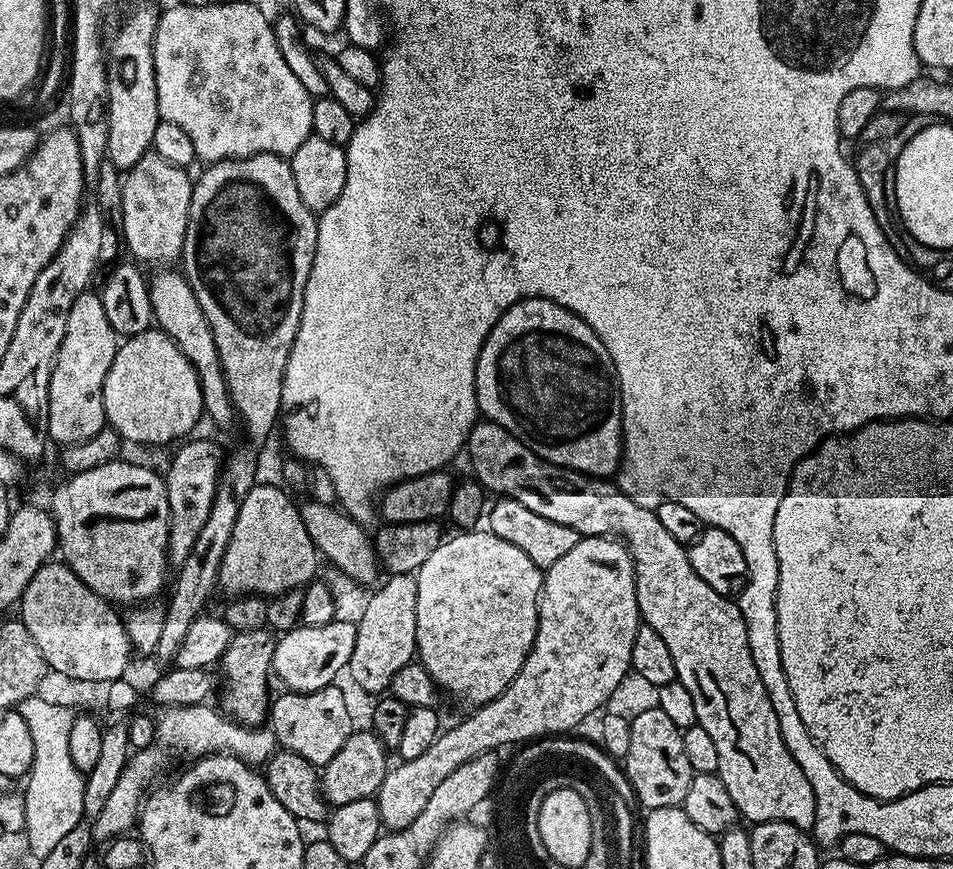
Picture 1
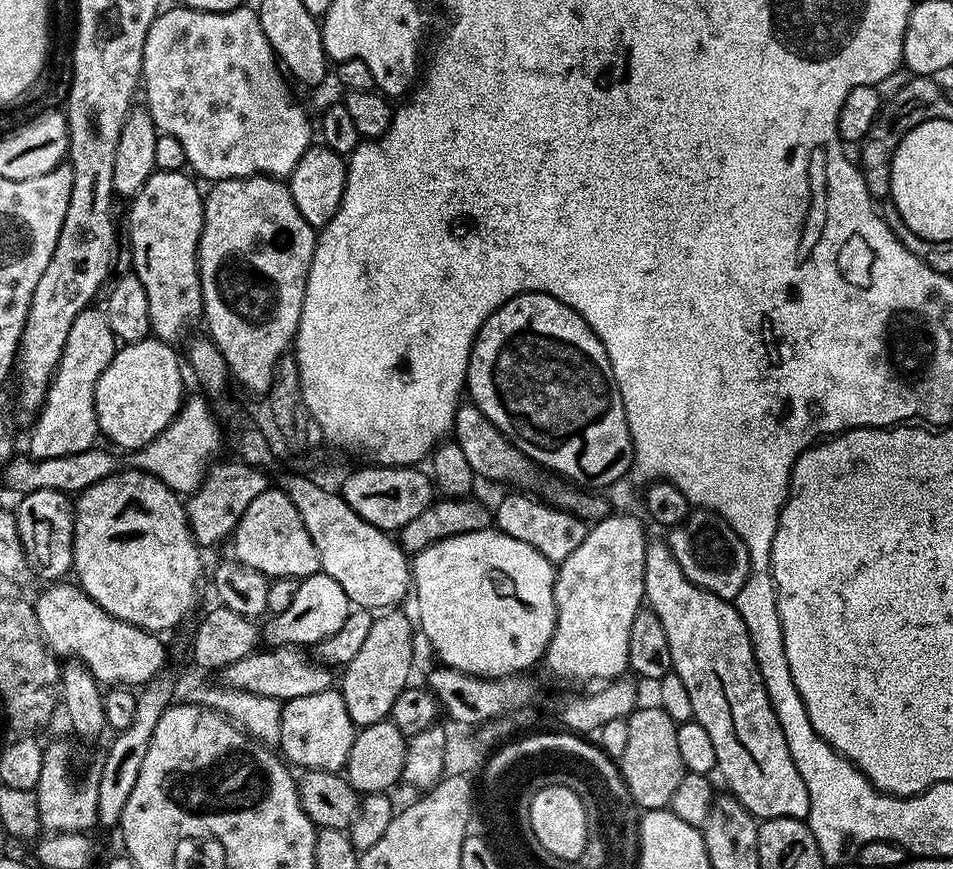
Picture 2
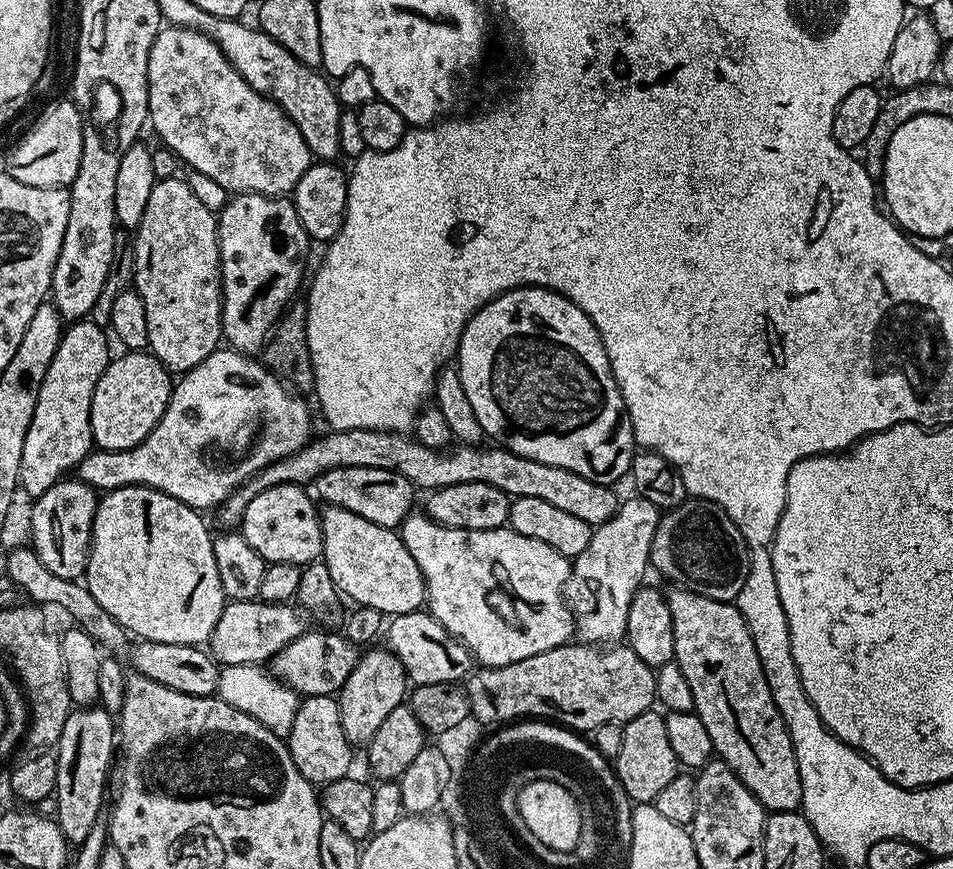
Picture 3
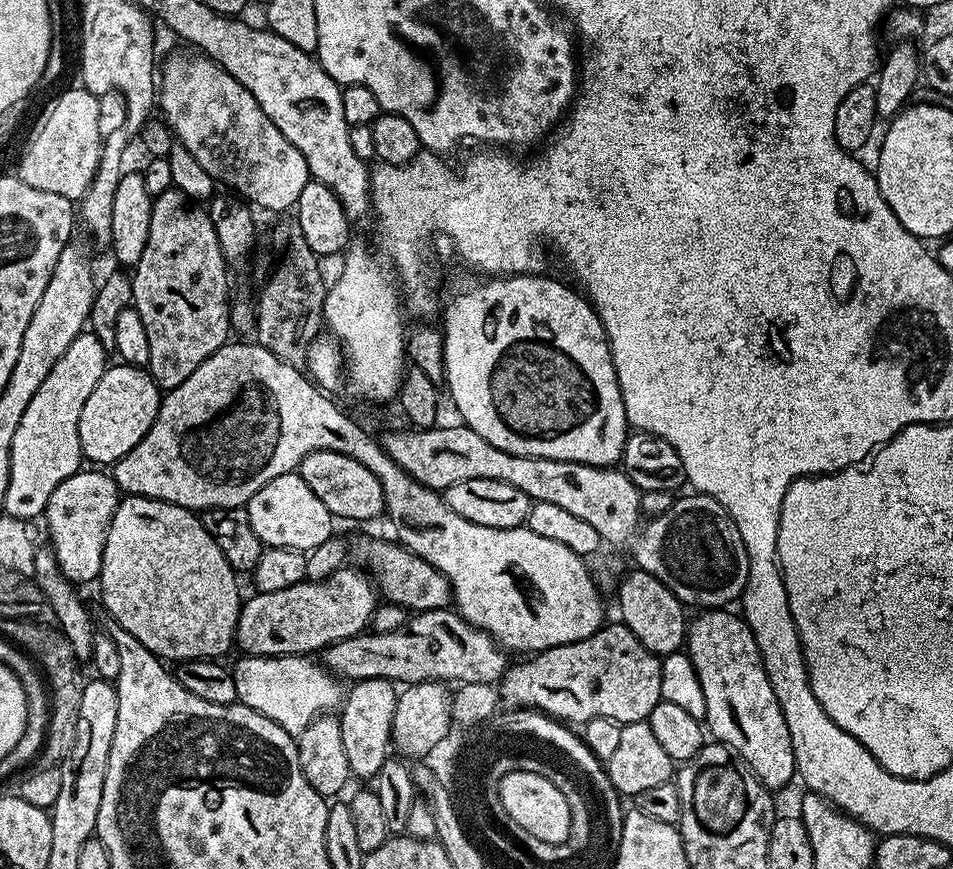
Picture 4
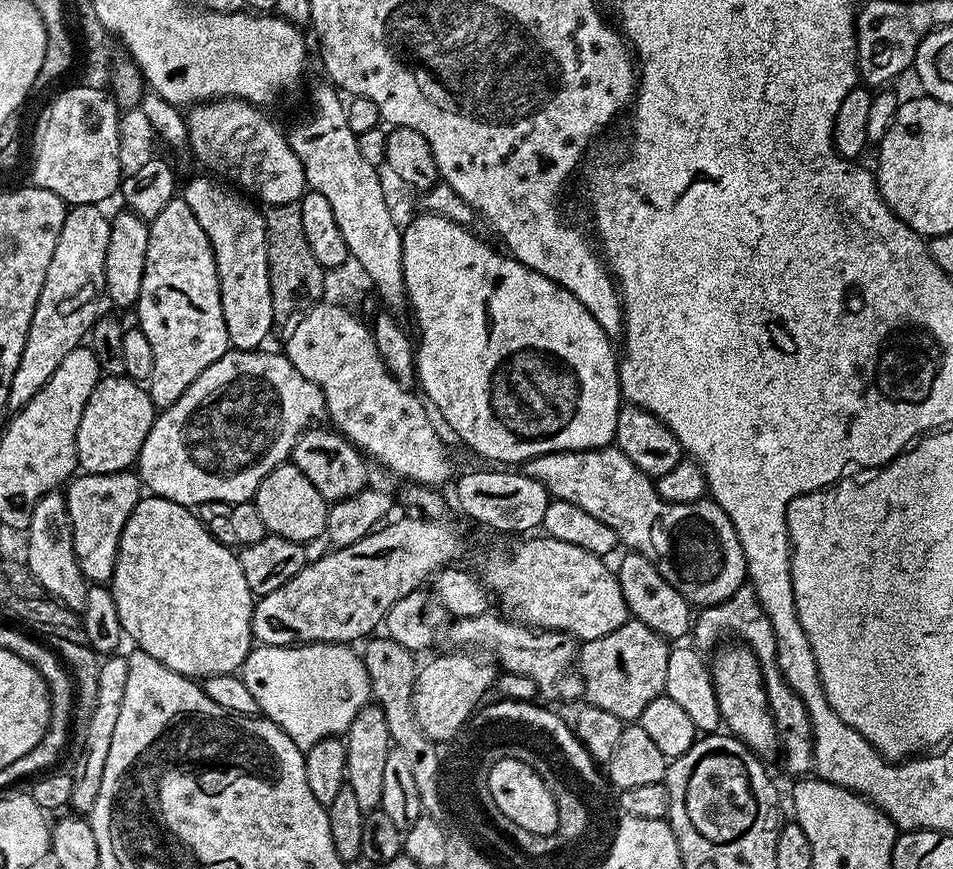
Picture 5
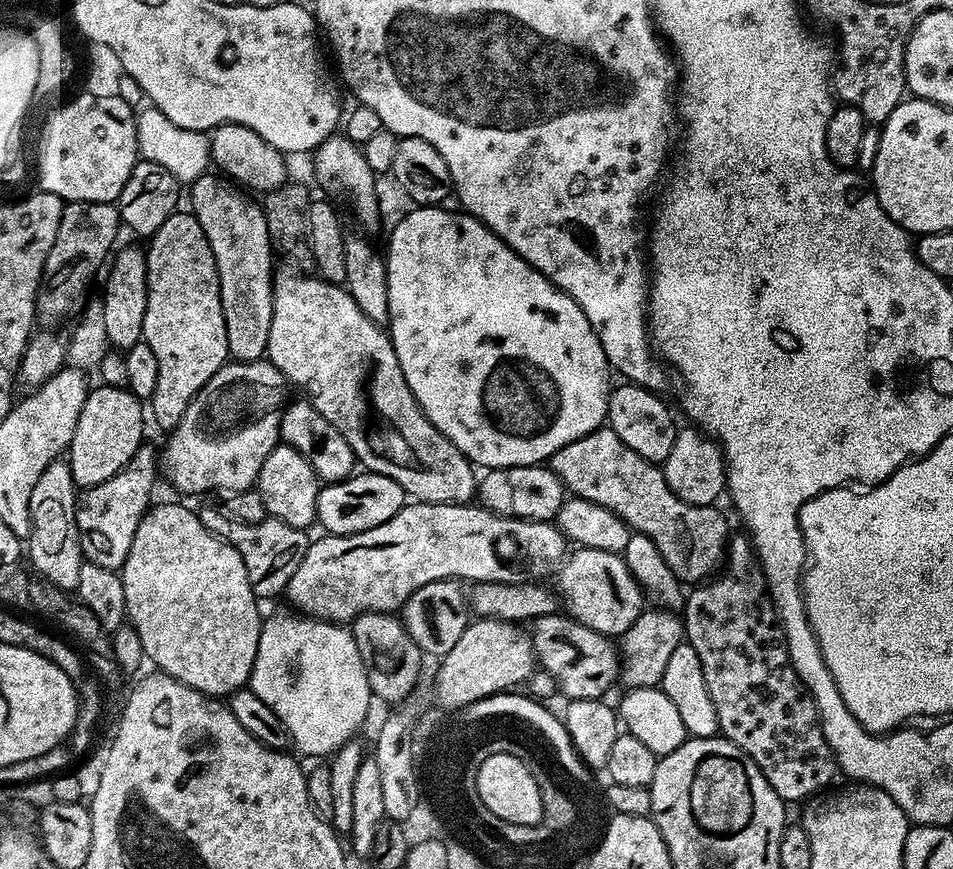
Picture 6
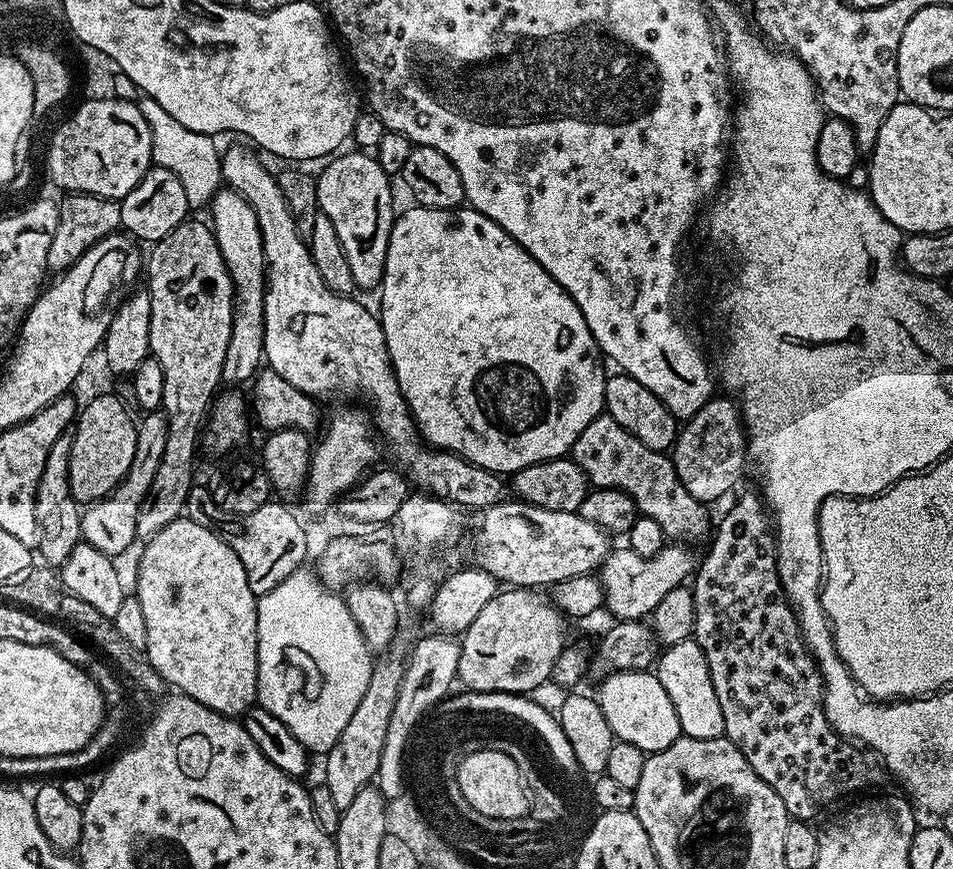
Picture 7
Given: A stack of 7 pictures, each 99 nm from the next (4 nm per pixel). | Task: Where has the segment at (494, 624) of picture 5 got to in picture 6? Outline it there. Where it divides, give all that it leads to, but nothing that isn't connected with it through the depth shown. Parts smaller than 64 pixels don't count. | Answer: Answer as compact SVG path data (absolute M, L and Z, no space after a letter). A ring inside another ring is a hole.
M567 614L543 616L531 621L530 635L539 667L555 678L561 697L568 700L603 700L609 695L607 692L611 690L612 683L620 680L620 649L613 637L590 630L590 626Z

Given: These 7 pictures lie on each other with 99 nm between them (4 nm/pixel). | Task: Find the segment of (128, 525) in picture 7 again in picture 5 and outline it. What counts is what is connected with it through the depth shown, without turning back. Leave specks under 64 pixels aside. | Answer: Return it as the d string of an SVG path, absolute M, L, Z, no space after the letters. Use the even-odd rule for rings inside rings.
M132 470L93 476L80 474L67 485L64 501L70 514L74 554L78 558L82 574L93 585L104 586L111 581L116 556L120 553L122 526L126 526L126 518L130 518L140 499L142 485L139 475Z

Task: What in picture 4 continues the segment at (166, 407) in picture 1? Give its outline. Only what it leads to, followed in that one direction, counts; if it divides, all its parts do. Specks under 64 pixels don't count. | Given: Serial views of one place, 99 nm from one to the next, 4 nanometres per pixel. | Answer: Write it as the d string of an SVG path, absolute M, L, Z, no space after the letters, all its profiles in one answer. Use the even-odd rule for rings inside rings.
M116 362L113 368L112 365L105 367L102 378L98 378L98 386L94 386L90 398L86 398L86 406L82 406L82 418L78 418L78 438L83 459L93 460L96 466L111 466L130 454L130 450L142 442L146 430L150 430L160 409L161 399L162 389L157 386L151 372L123 362Z

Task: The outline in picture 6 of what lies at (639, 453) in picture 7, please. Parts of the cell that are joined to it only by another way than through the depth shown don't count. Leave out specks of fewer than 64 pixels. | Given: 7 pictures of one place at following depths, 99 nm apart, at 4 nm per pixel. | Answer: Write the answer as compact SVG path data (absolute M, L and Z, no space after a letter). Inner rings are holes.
M595 428L590 434L562 446L562 450L553 454L550 467L571 495L614 510L633 532L650 537L654 546L658 546L658 554L666 558L666 566L685 585L699 585L721 567L730 531L719 507L682 502L670 490L663 467L642 458L642 454L634 454L612 428Z

